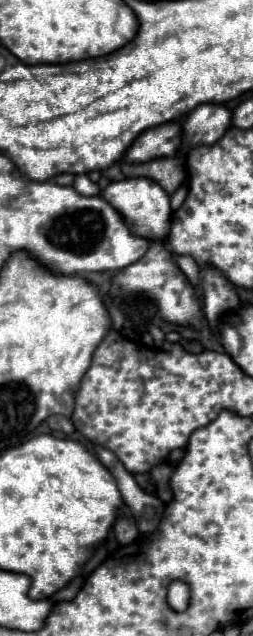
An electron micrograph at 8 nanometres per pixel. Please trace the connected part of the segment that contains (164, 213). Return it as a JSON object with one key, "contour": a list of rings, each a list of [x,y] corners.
{"contour":[[[131,178],[121,182],[111,182],[101,194],[121,216],[127,220],[127,228],[133,236],[149,238],[149,240],[165,240],[171,228],[173,210],[169,206],[167,192],[149,178]]]}

